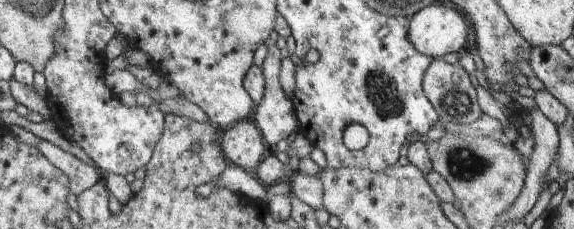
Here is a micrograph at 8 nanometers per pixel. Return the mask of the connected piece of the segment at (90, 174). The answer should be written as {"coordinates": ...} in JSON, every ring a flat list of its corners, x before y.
{"coordinates":[[39,139,39,151,43,152,45,156,56,167,60,167,65,172,65,175,69,176,72,180,72,192,77,198,89,188,99,184,101,181,100,176,97,174,96,168,84,164,81,160,75,158,71,154,67,154,65,150,47,142,47,140]]}

